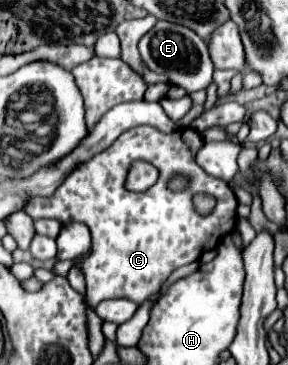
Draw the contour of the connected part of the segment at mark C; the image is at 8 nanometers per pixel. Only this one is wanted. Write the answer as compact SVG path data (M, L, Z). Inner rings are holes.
M140 125L122 133L108 149L76 165L56 193L48 197L30 197L26 201L22 211L32 219L58 219L61 224L78 221L90 227L92 246L89 256L74 266L82 270L86 279L86 297L92 307L104 299L116 297L130 301L148 299L160 291L172 271L198 261L208 245L210 251L216 249L220 241L234 231L238 199L228 183L210 177L200 169L196 163L200 145L204 145L204 141L192 127L160 133L160 129ZM134 161L148 161L160 171L158 181L142 193L124 187ZM176 171L190 175L192 181L186 191L170 191L166 187ZM82 173L92 173L92 181ZM198 193L216 199L216 205L208 215L200 215L194 207L194 195Z

